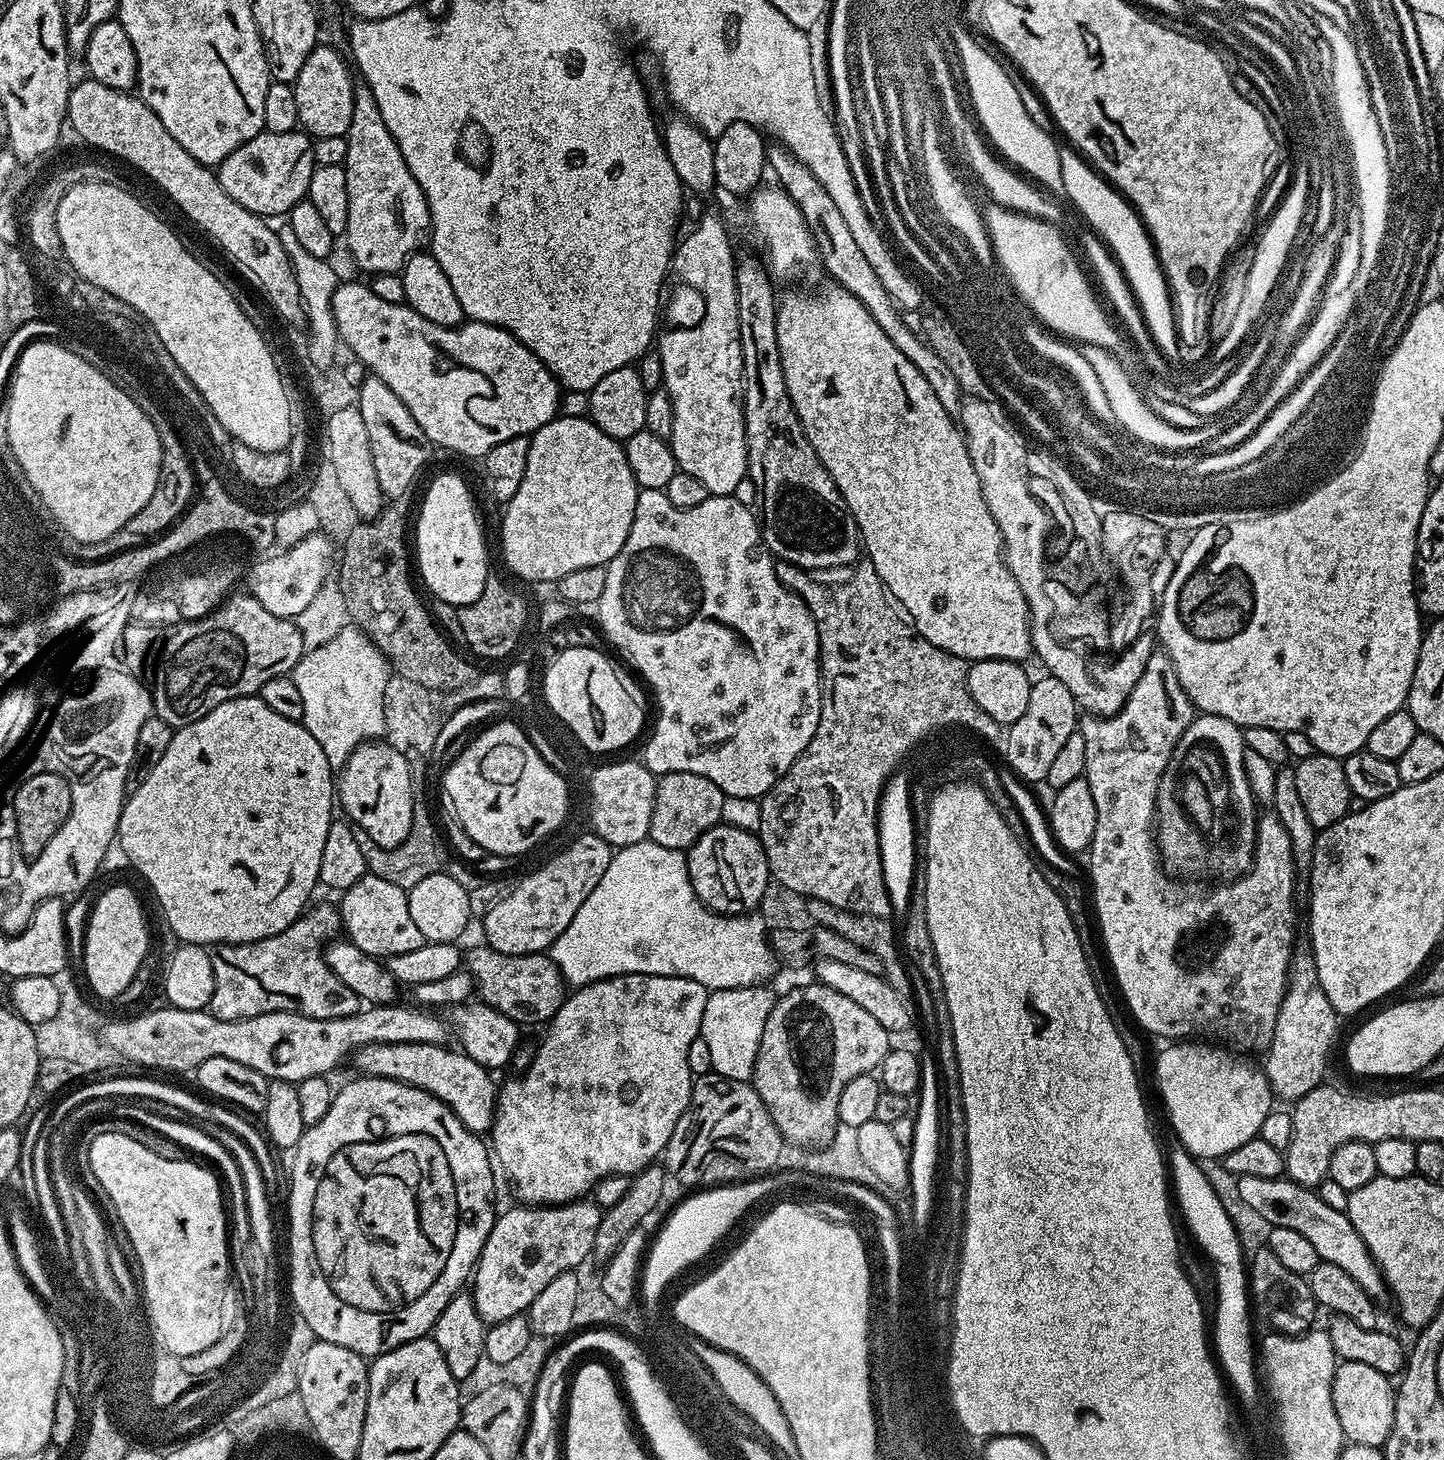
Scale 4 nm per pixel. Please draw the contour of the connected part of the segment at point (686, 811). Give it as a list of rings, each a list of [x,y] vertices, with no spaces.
[[[671,772],[659,777],[656,781],[654,814],[650,814],[648,839],[670,850],[691,848],[694,842],[698,842],[698,838],[702,838],[702,834],[706,834],[706,830],[721,823],[724,797],[724,792],[718,790],[710,778],[702,778],[702,774]]]

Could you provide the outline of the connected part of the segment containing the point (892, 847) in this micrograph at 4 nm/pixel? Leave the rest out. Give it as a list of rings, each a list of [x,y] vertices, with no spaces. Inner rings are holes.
[[[903,772],[893,773],[880,798],[879,814],[879,850],[882,854],[883,881],[891,900],[893,913],[902,914],[908,909],[912,881],[916,875],[914,866],[918,864],[918,842],[914,840],[916,818],[910,800],[911,777]]]

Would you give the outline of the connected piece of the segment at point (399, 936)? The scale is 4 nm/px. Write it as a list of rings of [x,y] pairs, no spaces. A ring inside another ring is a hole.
[[[367,874],[344,890],[339,898],[343,931],[348,931],[347,939],[366,954],[375,958],[387,958],[418,950],[418,946],[426,942],[422,930],[418,930],[418,926],[414,926],[414,918],[410,918],[407,891],[394,886],[394,882],[386,882],[386,878]]]

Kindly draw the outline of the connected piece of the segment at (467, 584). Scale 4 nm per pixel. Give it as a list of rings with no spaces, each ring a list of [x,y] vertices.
[[[444,472],[441,476],[436,476],[432,480],[432,485],[424,492],[424,501],[420,504],[420,517],[416,520],[416,548],[414,544],[414,560],[420,563],[420,576],[424,579],[424,584],[441,600],[444,604],[456,604],[455,606],[463,606],[474,602],[478,598],[478,594],[482,594],[482,590],[486,586],[490,569],[488,569],[488,552],[484,549],[484,532],[480,529],[480,520],[476,517],[476,504],[472,501],[472,492],[464,485],[464,480],[460,476],[455,476],[452,472]]]

